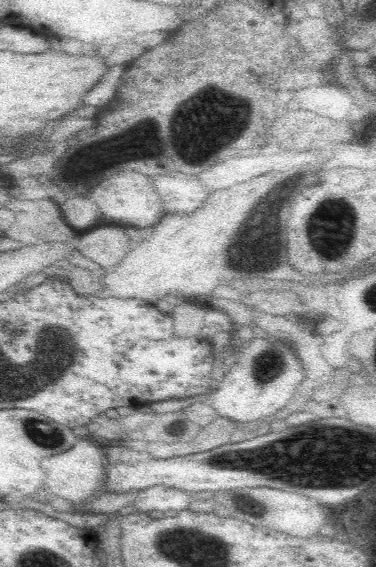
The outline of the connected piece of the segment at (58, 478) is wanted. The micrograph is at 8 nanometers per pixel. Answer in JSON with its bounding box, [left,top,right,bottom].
[41,441,104,503]

